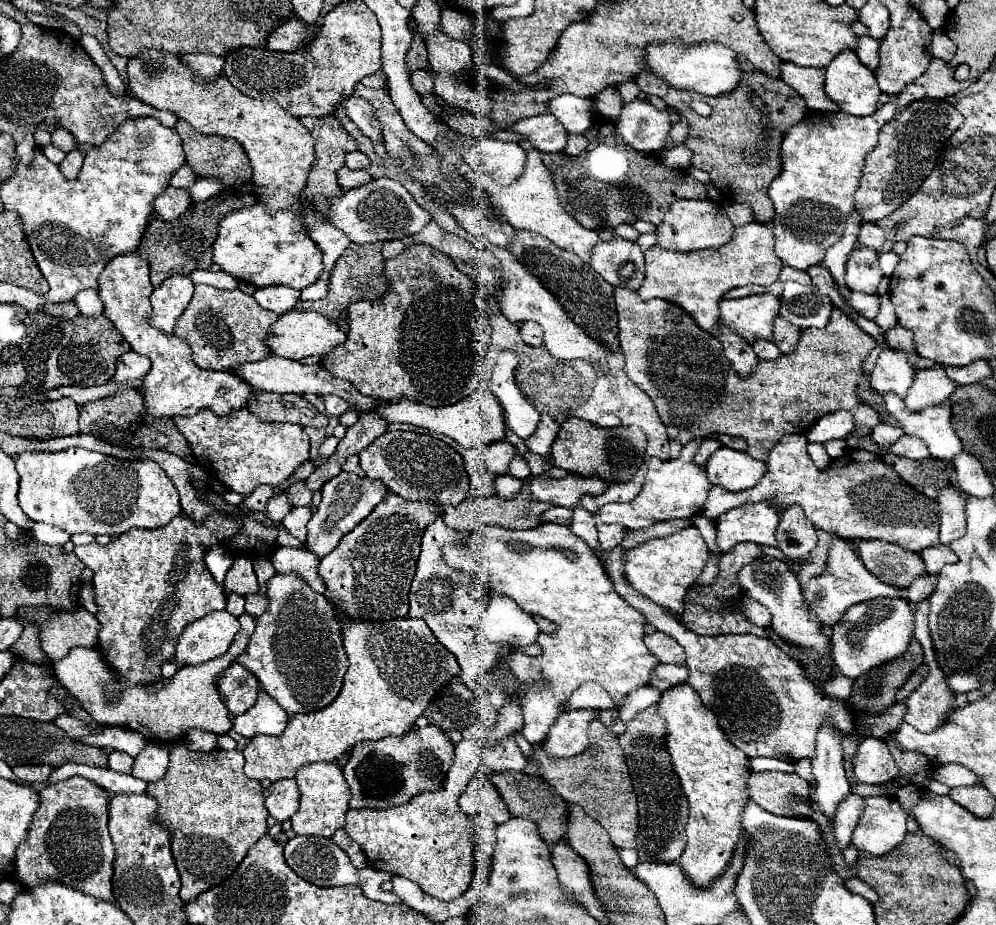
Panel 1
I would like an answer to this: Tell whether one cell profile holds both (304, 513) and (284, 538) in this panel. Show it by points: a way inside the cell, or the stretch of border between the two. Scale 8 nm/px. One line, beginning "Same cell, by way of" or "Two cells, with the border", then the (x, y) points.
Two cells, with the border (282, 525), (290, 532), (290, 535), (293, 535), (294, 537), (296, 537), (296, 539), (298, 539), (298, 541), (304, 543)

